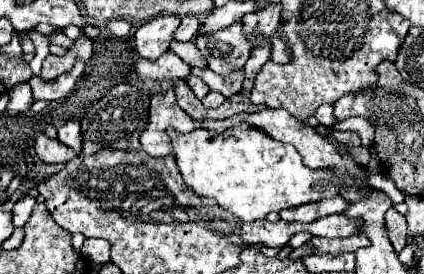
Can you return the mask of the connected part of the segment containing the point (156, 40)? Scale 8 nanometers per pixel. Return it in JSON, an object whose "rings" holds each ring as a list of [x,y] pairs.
{"rings":[[[160,16],[148,20],[136,30],[136,50],[142,58],[158,58],[174,40],[174,32],[180,26],[178,16]]]}

